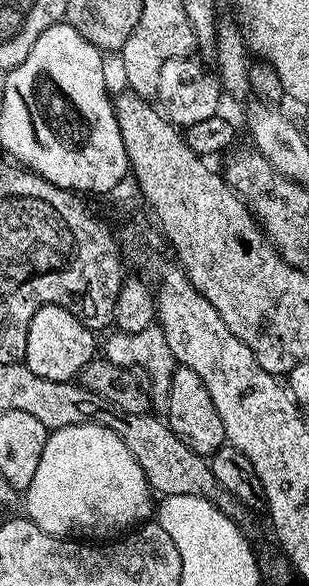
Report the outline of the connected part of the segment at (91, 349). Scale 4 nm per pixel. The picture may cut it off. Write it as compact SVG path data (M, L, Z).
M39 306L29 320L29 332L25 340L25 356L23 362L37 376L45 376L45 380L57 380L58 382L69 382L78 379L84 368L89 365L92 358L97 354L97 342L95 346L96 331L91 330L73 312L69 312L64 306Z

